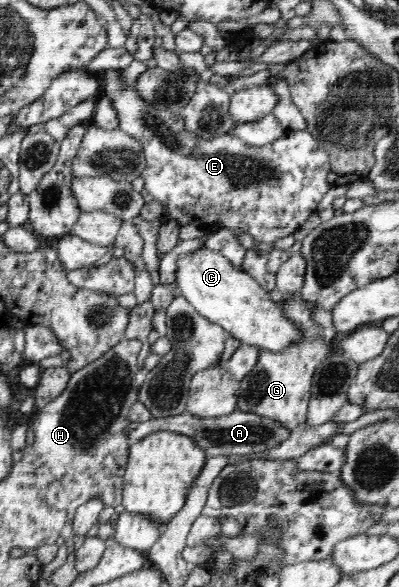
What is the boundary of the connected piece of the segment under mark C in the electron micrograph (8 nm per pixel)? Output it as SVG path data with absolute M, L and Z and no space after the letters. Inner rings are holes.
M203 246L178 258L175 276L178 295L182 295L200 316L224 328L226 335L236 338L240 344L278 354L303 337L301 330L285 317L285 312L249 273L234 267L216 250Z

